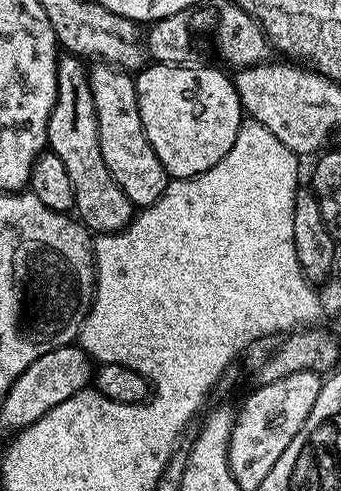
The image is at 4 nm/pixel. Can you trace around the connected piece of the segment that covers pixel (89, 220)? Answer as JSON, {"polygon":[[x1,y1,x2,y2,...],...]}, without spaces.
{"polygon":[[65,55,57,63,57,94,55,107,47,127,48,148,67,167,71,187,75,187,76,220,94,234,117,233,129,226,135,216,135,206,121,190,119,182,109,174,103,163,103,151,99,151,99,123,95,115,95,99,91,95,89,69,80,56]]}

